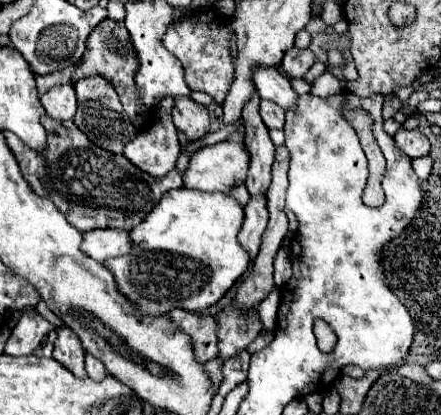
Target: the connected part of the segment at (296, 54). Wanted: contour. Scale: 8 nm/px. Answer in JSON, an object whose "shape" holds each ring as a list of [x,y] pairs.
{"shape":[[[291,47],[291,49],[285,51],[283,61],[281,61],[283,69],[285,69],[291,77],[295,77],[295,79],[301,79],[303,73],[305,73],[313,63],[315,63],[315,53],[313,53],[309,47],[307,47],[307,49]]]}

